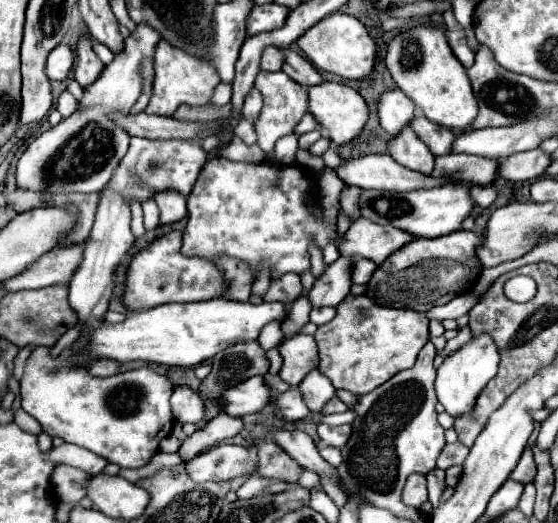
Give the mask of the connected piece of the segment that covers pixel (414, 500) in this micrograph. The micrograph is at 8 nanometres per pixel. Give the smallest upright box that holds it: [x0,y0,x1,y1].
[401,473,427,507]

